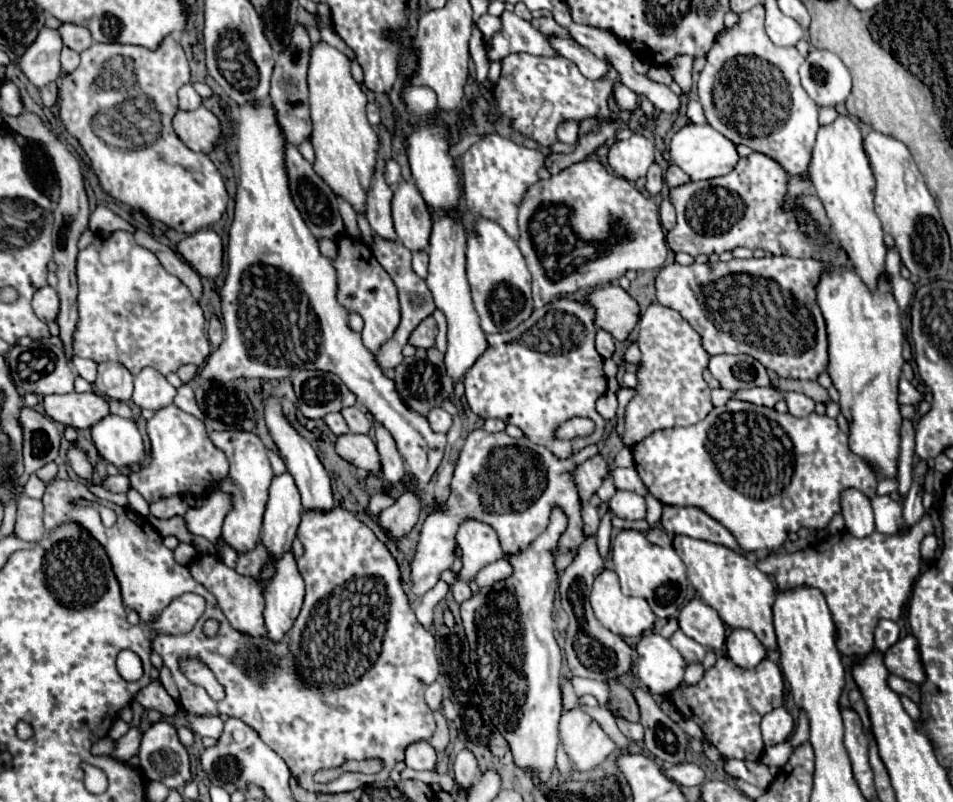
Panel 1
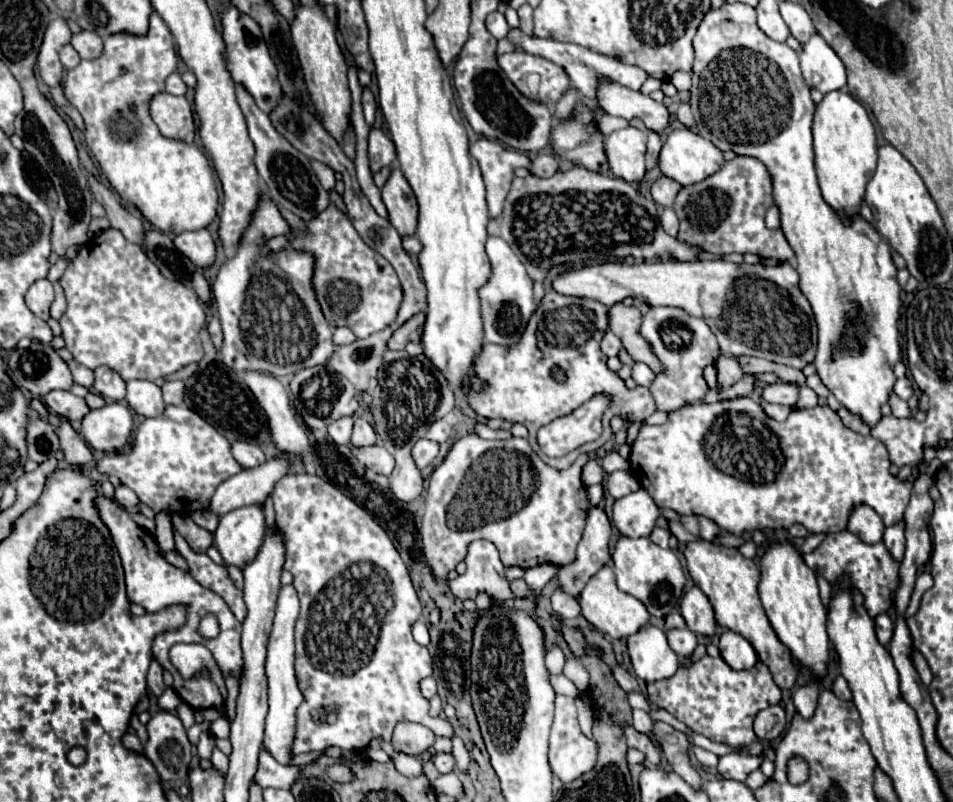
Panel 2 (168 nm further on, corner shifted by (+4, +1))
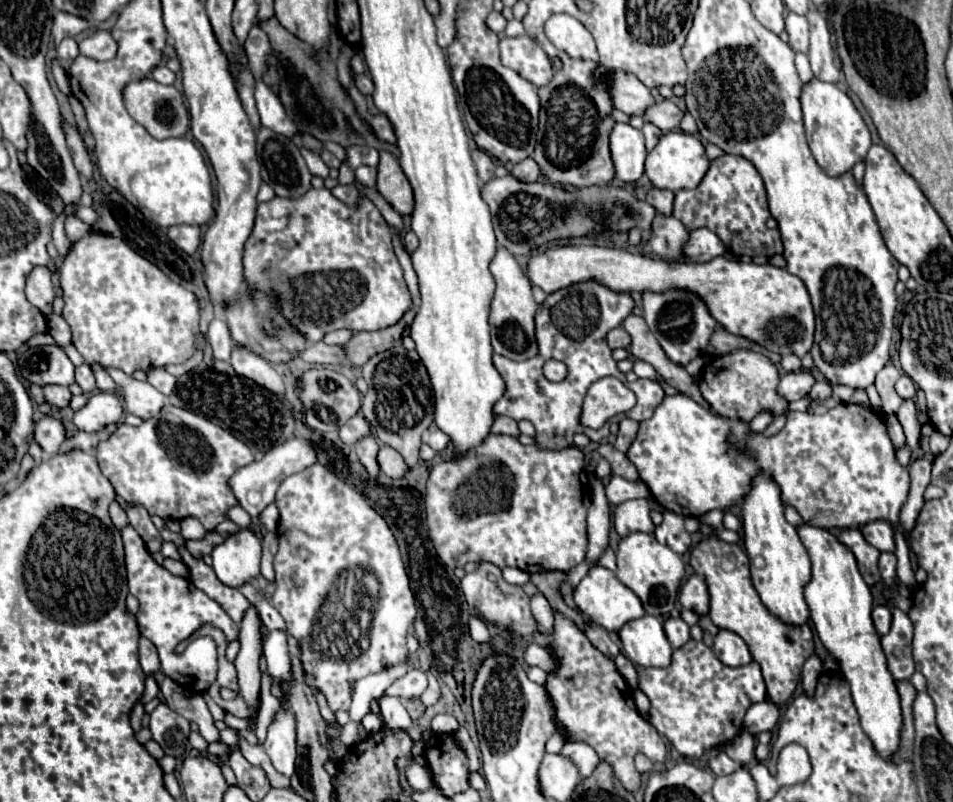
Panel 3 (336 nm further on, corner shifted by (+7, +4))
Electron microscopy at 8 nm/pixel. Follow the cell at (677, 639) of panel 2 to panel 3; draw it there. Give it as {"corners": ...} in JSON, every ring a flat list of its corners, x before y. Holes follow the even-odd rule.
{"corners":[[681,617,667,619,663,627,665,627,665,635,667,635,673,649,679,649,681,645,685,645,691,639,689,637,689,625]]}

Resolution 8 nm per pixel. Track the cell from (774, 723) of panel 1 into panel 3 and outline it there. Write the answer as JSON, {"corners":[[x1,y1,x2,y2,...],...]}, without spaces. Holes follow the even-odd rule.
{"corners":[[761,701,749,707,745,719,747,725,743,725,743,729,747,729,751,735,759,735,763,731,771,731,777,725,779,709,773,701]]}

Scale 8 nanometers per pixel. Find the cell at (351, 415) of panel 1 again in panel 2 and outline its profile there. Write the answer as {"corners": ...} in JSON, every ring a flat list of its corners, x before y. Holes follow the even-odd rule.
{"corners":[[354,416,354,432,352,432,352,446,354,448,364,448,364,446,374,446,376,444,376,432,372,428,372,424,362,418,362,416]]}

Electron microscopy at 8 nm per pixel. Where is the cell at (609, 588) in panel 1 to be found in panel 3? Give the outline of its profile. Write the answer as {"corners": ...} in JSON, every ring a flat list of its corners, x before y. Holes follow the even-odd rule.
{"corners":[[595,565,595,567,589,569,589,573,575,587,573,597,575,597,575,605,581,609,581,613,585,617,589,617,593,623,597,623,603,629,607,629,607,631,619,631,625,623,629,623,629,621,639,619,639,617,645,615,639,597,629,587,625,587,615,577,613,571,609,571,609,569,601,567,601,565]]}

